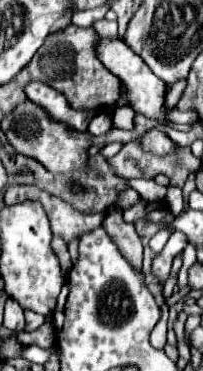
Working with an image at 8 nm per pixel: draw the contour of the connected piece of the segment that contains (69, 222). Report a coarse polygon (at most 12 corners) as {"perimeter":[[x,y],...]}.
{"perimeter":[[18,185],[18,201],[38,201],[52,235],[66,243],[102,227],[106,211],[78,213],[36,185]]}

